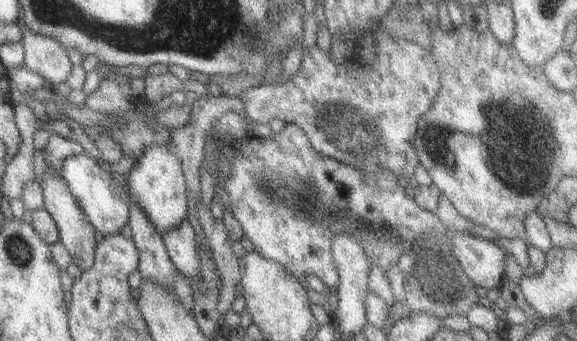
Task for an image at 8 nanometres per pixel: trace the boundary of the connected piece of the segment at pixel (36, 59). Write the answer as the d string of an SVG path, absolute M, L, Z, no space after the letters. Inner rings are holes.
M22 26L20 41L24 51L22 67L43 76L52 87L67 82L73 65L65 46L49 36L32 32L26 26Z

